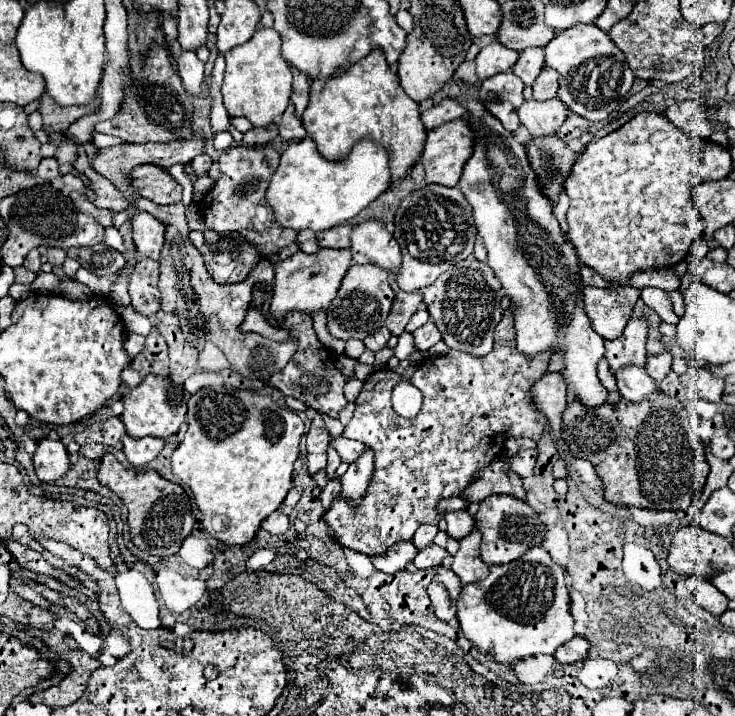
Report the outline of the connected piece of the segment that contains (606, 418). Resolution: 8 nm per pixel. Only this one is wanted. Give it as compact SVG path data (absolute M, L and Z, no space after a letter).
M662 392L652 394L640 404L620 400L618 404L604 404L598 408L584 408L580 402L572 402L564 410L562 438L568 442L570 450L578 458L586 458L594 464L598 476L606 486L606 502L618 506L638 506L638 508L656 508L656 510L686 510L694 496L704 488L708 478L706 450L700 440L692 434L686 410L676 398L670 398Z

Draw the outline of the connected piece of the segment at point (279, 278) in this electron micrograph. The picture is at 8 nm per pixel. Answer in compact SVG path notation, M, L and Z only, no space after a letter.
M322 248L316 254L296 252L294 256L276 264L276 278L272 284L272 302L270 302L270 316L278 322L286 320L290 312L318 312L326 310L330 302L336 298L338 286L350 266L352 252L350 250L334 250Z

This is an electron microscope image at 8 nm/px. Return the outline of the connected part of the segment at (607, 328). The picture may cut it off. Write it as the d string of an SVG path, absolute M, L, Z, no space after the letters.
M630 286L584 288L586 314L590 316L594 330L606 340L616 340L622 334L638 298L640 290Z

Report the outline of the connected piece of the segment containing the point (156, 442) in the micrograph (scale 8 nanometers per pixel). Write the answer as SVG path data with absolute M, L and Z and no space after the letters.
M124 436L122 440L124 444L124 454L128 458L128 462L136 468L140 466L146 466L148 462L152 462L164 448L164 440L162 438L154 438L154 436L146 436L146 438L130 438L130 436Z

